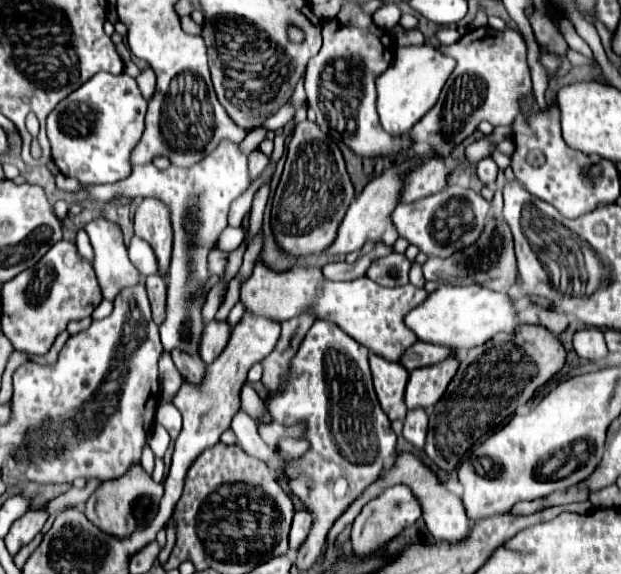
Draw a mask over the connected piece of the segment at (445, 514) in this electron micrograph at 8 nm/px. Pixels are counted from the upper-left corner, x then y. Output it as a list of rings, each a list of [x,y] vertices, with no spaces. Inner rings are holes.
[[[409,453],[399,455],[399,457],[395,459],[393,467],[387,469],[387,471],[383,473],[383,477],[381,477],[379,481],[375,481],[375,483],[365,491],[363,501],[355,501],[351,509],[355,509],[355,511],[361,509],[361,505],[365,505],[369,499],[373,499],[373,497],[375,497],[377,493],[381,493],[385,487],[391,487],[391,485],[397,485],[397,483],[407,483],[407,485],[415,491],[415,495],[419,497],[419,501],[421,501],[421,505],[423,505],[423,519],[425,519],[425,523],[427,523],[427,529],[429,529],[429,533],[431,533],[437,541],[461,543],[465,537],[469,537],[469,531],[471,531],[473,525],[471,525],[469,517],[465,515],[465,507],[463,507],[461,499],[459,499],[457,495],[449,493],[447,487],[441,485],[441,483],[437,481],[437,477],[435,477],[417,457],[413,457],[413,455],[409,455]]]

